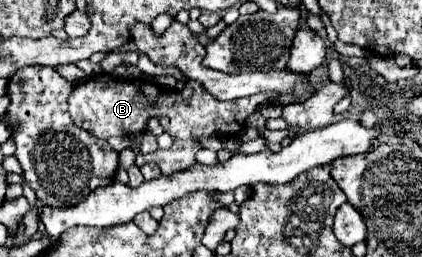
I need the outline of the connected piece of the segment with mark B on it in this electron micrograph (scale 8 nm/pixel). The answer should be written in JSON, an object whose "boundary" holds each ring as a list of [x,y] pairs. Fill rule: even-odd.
{"boundary":[[[98,74],[76,84],[68,102],[74,124],[104,140],[112,136],[141,134],[146,130],[150,117],[160,118],[162,128],[174,138],[174,144],[164,152],[148,154],[148,158],[138,160],[136,166],[156,162],[164,176],[172,176],[174,172],[188,170],[196,164],[194,156],[198,150],[202,150],[202,144],[198,142],[200,136],[238,134],[244,128],[246,118],[258,108],[258,104],[266,104],[270,100],[268,96],[248,96],[232,102],[220,102],[212,94],[208,94],[208,90],[196,80],[188,80],[182,91],[165,91],[140,80],[130,82],[114,78],[110,74]]]}

